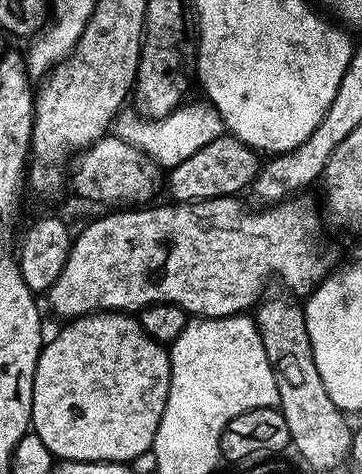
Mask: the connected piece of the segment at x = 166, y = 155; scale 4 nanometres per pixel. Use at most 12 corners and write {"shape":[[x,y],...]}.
{"shape":[[213,104],[122,111],[116,135],[171,169],[226,131]]}

